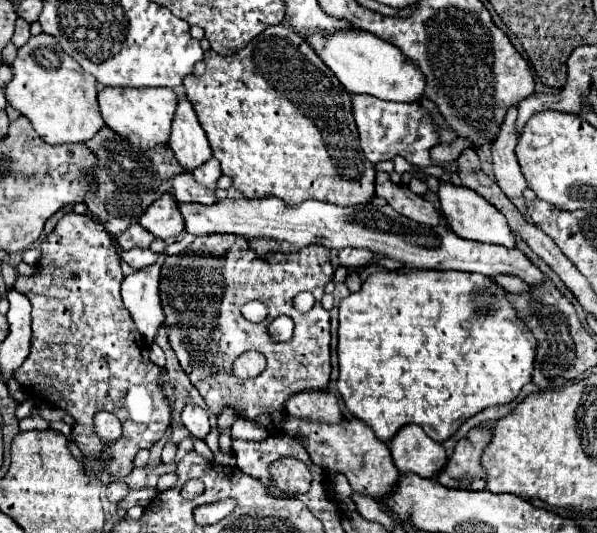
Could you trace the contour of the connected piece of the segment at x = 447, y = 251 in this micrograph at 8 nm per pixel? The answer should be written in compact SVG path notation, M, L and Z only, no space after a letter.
M225 199L215 205L201 203L179 203L179 211L185 219L185 231L193 235L211 235L211 233L235 233L243 235L249 245L259 253L267 255L271 251L297 251L307 245L323 245L327 249L345 249L345 247L365 247L373 253L391 257L405 263L407 267L425 267L425 269L455 269L471 271L481 275L511 273L521 277L525 283L541 283L541 269L531 263L519 249L505 249L501 245L475 243L457 237L445 223L427 227L399 215L389 205L355 205L355 207L337 207L323 201L303 201L297 207L287 207L281 199Z

